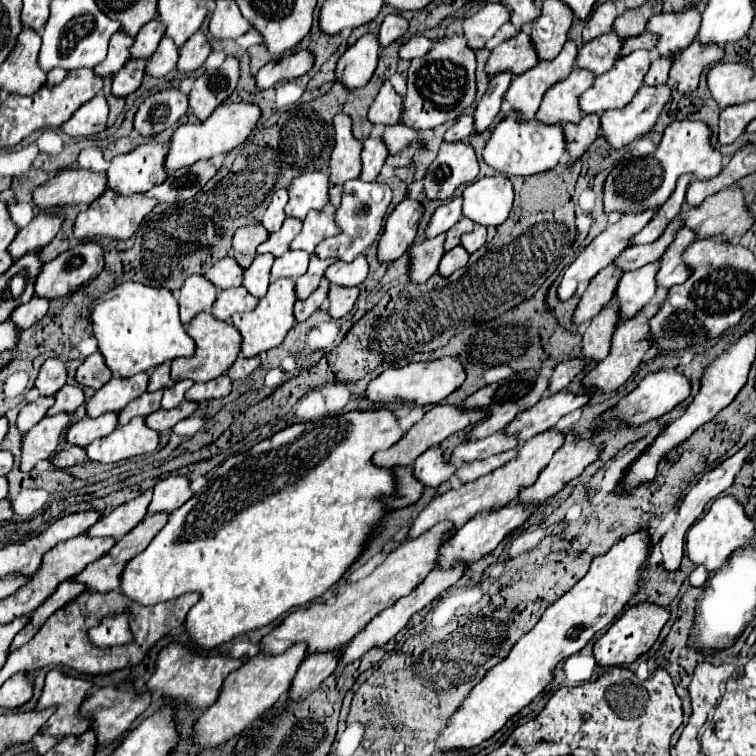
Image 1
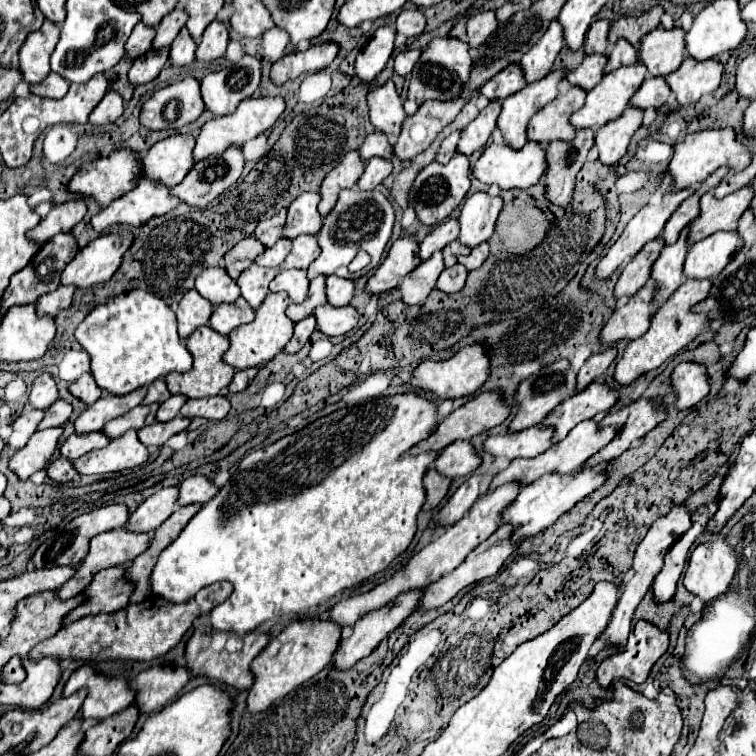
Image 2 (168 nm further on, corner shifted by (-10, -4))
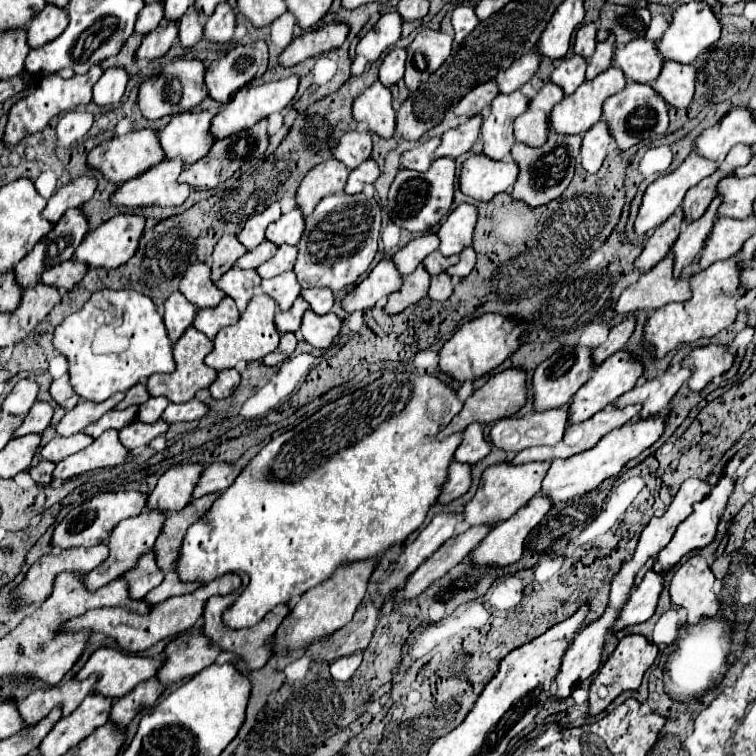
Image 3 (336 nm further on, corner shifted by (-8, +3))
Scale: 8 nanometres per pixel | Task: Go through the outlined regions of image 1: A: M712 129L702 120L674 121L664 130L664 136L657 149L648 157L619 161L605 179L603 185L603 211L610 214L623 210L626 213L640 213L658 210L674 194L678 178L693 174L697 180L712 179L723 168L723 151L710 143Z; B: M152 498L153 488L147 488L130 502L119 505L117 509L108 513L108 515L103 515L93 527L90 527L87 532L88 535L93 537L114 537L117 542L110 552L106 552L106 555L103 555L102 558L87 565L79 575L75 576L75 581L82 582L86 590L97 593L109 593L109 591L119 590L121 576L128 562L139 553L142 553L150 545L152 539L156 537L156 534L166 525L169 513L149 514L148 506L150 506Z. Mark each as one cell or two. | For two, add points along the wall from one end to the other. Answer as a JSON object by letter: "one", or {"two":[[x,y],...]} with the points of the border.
{"A":"one","B":{"two":[[148,514],[133,527],[117,540]]}}

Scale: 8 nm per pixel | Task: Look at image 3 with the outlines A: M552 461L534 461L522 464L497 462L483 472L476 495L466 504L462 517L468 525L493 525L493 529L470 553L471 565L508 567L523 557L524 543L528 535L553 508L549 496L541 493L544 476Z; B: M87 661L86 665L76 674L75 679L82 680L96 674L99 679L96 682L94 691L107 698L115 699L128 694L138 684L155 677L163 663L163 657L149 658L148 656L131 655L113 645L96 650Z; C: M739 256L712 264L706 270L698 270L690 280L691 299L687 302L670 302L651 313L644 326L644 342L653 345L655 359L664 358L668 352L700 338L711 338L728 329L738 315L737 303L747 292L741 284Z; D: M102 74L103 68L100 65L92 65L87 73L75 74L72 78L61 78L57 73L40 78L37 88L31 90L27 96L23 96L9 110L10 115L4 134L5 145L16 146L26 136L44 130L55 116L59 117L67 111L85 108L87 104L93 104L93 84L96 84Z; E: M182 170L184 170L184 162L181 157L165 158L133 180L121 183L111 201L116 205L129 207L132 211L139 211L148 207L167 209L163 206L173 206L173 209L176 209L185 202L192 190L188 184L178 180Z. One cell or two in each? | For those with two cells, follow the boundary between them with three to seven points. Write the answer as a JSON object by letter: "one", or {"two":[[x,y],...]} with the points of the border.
{"A":{"two":[[540,493],[537,493],[510,517],[493,525]]},"B":"one","C":"one","D":"one","E":"one"}

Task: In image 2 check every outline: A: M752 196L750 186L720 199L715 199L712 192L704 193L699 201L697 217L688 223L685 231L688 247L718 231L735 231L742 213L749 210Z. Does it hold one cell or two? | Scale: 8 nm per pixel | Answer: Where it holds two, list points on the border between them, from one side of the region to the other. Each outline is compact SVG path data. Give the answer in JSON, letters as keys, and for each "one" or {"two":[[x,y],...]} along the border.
{"A":"one"}

